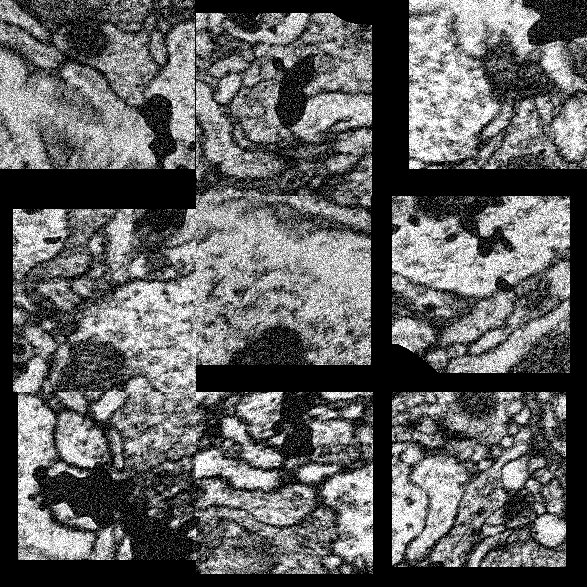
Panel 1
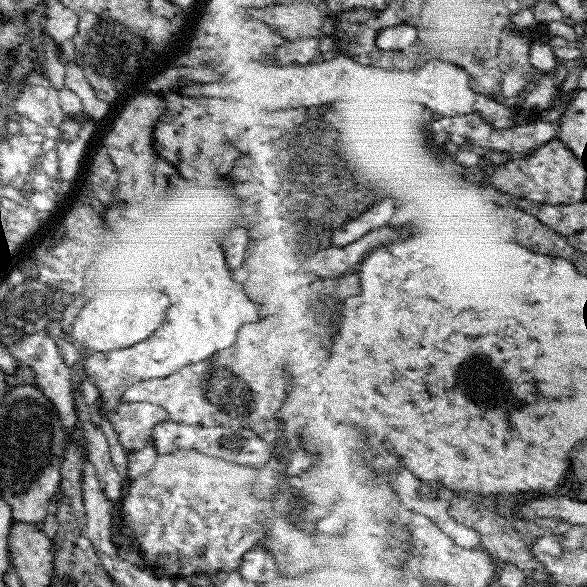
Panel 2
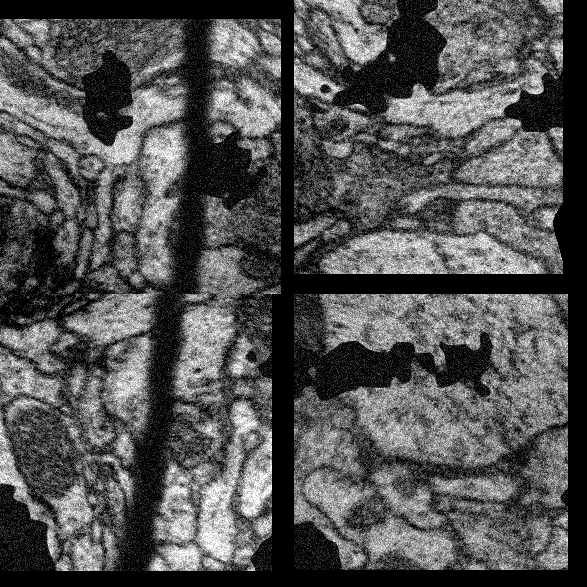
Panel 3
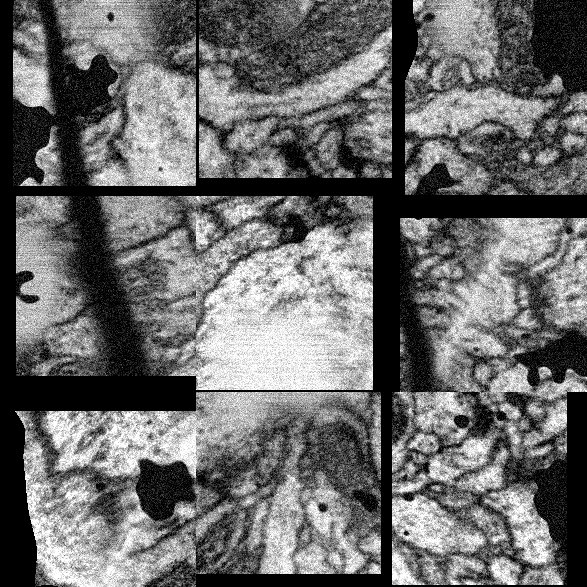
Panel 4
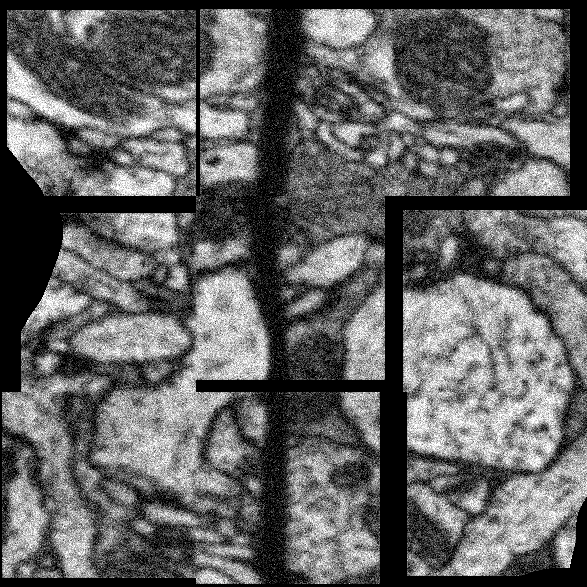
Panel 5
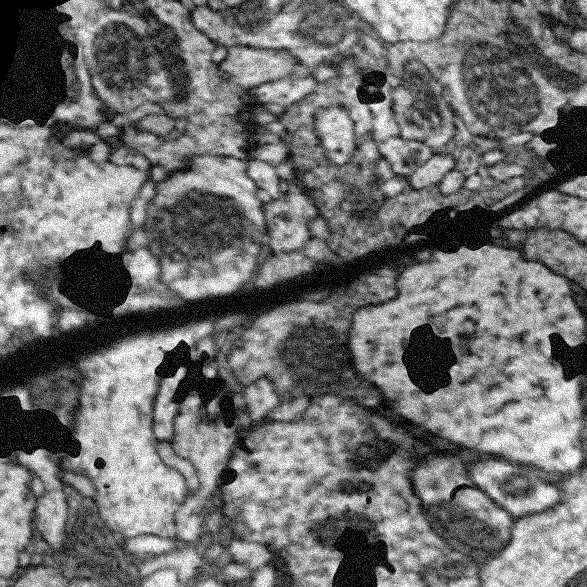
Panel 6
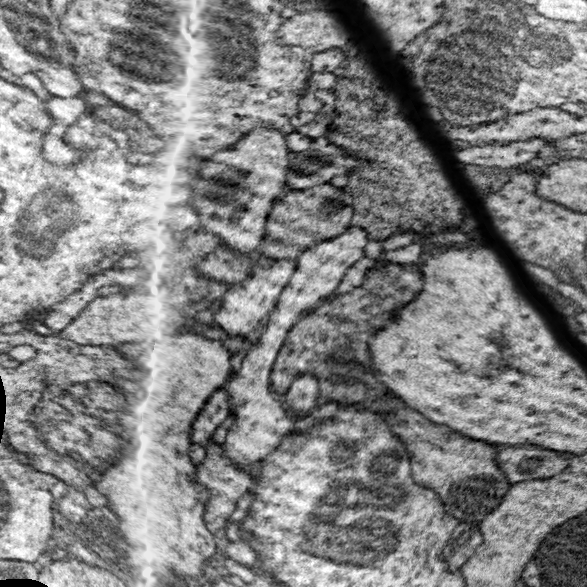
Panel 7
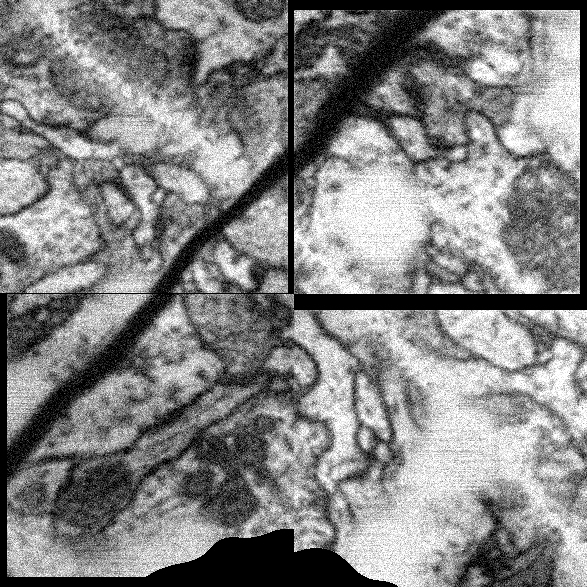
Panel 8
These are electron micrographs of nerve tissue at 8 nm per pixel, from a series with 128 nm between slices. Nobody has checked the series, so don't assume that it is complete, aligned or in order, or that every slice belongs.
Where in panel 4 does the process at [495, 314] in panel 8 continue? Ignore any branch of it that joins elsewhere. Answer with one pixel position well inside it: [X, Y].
[418, 522]

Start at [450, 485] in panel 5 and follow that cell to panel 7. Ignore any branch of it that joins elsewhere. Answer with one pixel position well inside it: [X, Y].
[525, 465]

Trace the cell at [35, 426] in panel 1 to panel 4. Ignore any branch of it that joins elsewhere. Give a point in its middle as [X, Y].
[201, 403]

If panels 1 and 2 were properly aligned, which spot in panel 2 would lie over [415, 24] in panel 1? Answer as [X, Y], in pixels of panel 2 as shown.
[178, 448]

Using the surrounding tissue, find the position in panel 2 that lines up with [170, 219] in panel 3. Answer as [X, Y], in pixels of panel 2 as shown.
[145, 195]

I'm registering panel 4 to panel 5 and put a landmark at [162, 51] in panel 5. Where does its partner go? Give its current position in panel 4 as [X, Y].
[239, 14]

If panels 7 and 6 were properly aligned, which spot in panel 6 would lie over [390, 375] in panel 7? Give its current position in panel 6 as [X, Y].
[367, 371]

